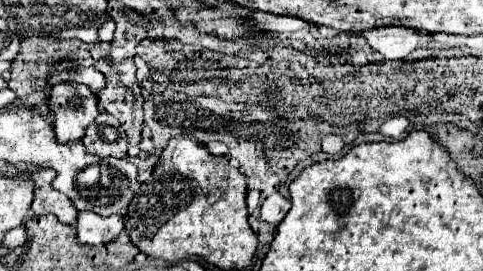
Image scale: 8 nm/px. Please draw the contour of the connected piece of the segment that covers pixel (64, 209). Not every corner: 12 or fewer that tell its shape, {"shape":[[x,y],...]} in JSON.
{"shape":[[54,171],[30,175],[36,215],[56,215],[62,223],[76,221],[72,201],[50,183]]}

